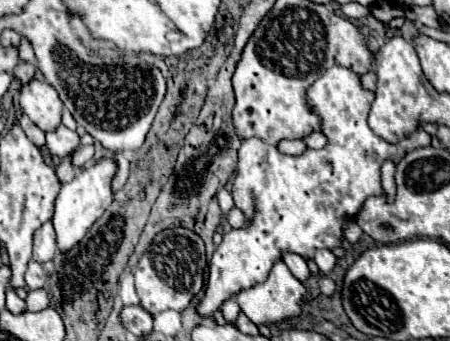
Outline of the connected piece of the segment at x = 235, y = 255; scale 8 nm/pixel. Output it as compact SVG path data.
M340 65L330 67L308 89L308 99L320 113L322 133L330 141L324 149L306 149L304 155L290 157L258 137L244 141L238 149L238 175L232 185L232 197L236 207L248 213L250 227L230 229L216 247L208 267L206 293L196 307L200 317L212 317L240 289L264 281L282 251L312 257L316 249L338 247L342 221L356 215L366 197L382 193L382 163L386 159L400 161L408 151L430 145L430 135L424 129L396 145L380 139L366 123L374 93L362 89L360 77Z

